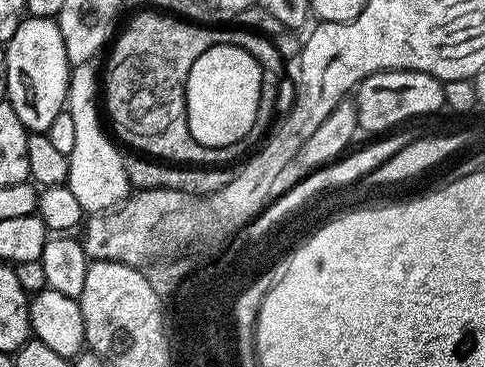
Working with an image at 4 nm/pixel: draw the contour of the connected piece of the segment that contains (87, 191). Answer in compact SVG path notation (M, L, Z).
M93 62L80 63L71 70L68 96L68 109L72 113L76 133L76 146L69 155L70 168L65 186L76 196L76 201L80 201L82 210L86 213L111 211L119 203L123 203L132 191L128 173L124 169L123 152L118 152L119 144L108 134L103 116L100 114L100 75L99 72L98 75L94 72L94 66Z

